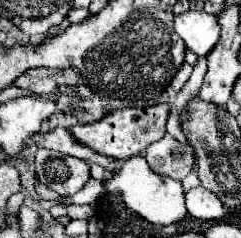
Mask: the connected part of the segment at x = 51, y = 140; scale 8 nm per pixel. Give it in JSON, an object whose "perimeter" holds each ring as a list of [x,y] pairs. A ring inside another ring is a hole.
{"perimeter":[[[56,129],[56,131],[50,131],[46,133],[44,137],[40,135],[34,135],[32,137],[34,143],[38,143],[40,147],[46,147],[46,149],[52,149],[52,151],[58,151],[62,155],[72,155],[72,157],[78,157],[78,159],[84,159],[84,161],[90,161],[90,163],[98,163],[102,165],[108,173],[118,173],[118,159],[112,159],[108,155],[100,155],[96,151],[92,151],[90,147],[84,147],[78,139],[74,139],[74,135],[68,131],[68,129]]]}

